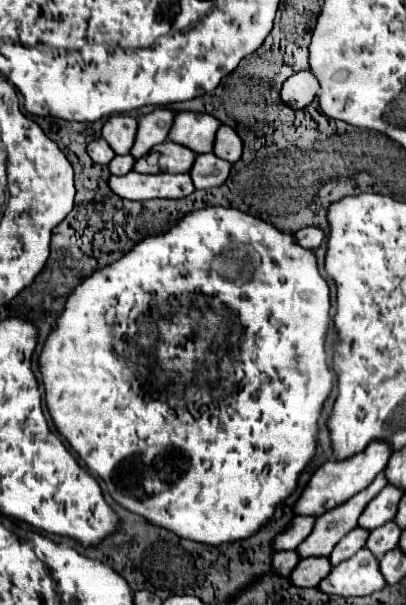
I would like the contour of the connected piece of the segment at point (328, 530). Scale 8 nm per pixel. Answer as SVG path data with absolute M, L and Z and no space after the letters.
M381 472L371 482L371 486L367 486L365 490L361 490L359 494L355 494L343 506L337 506L333 512L329 510L327 514L319 516L315 520L315 526L313 526L311 534L297 546L299 558L303 560L303 558L309 558L309 556L329 556L331 550L335 548L335 544L345 534L349 534L353 528L357 528L357 520L359 520L361 512L365 510L365 506L385 486L387 486L387 480L383 478L383 472Z

